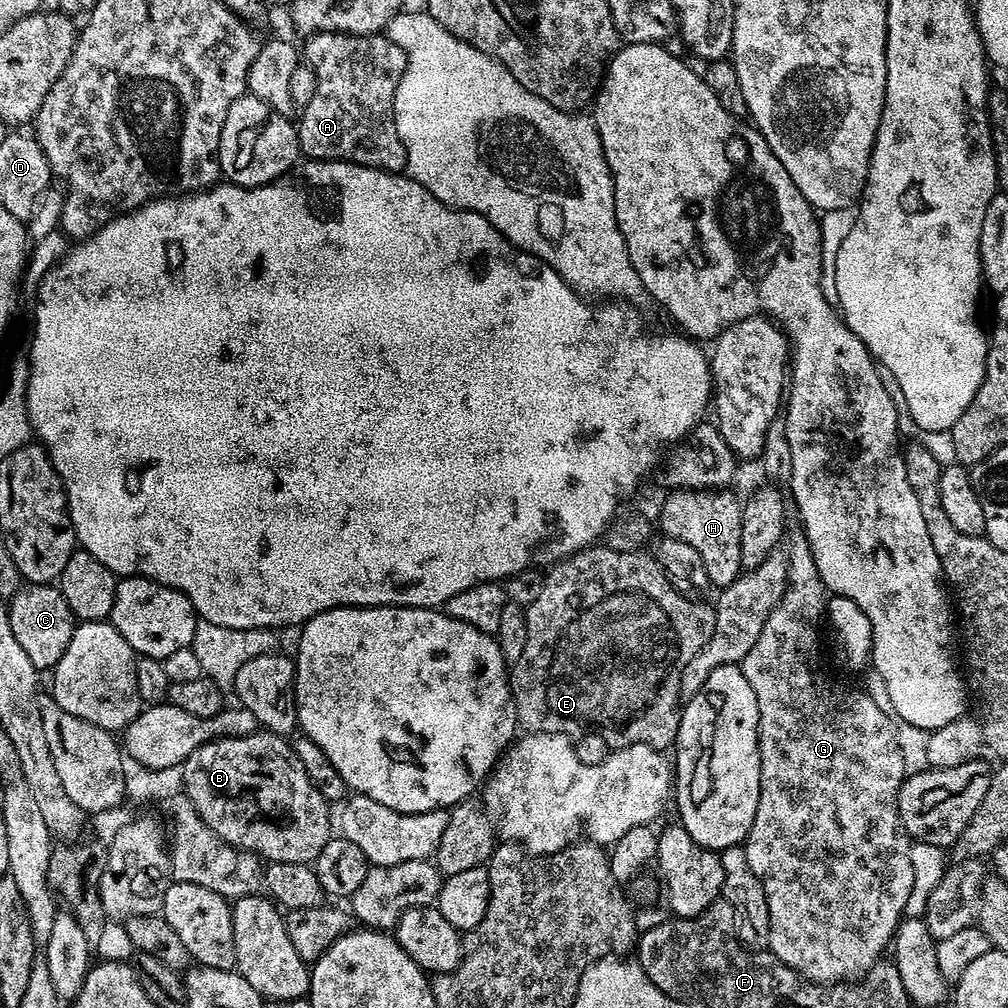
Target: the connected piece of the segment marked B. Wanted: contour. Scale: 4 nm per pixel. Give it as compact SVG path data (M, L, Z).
M257 730L251 732L249 736L222 736L219 740L209 740L207 744L203 744L201 748L194 750L184 759L183 772L183 795L190 798L194 810L202 818L202 822L206 822L206 826L210 826L210 830L214 830L214 834L218 834L218 838L222 838L230 846L241 848L243 852L252 852L259 856L261 861L312 864L318 858L318 854L322 854L322 846L326 846L326 842L333 839L334 820L333 817L332 820L328 817L329 801L325 800L324 795L316 789L314 782L310 782L310 778L306 778L306 770L302 770L302 762L298 762L296 751L292 749L291 743L285 737L277 736L275 732Z

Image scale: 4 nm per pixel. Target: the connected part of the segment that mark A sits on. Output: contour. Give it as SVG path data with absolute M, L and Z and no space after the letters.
M318 32L309 36L302 44L302 60L309 68L314 70L316 85L314 86L314 98L310 98L308 104L303 105L298 119L298 135L300 137L300 151L310 160L347 160L349 164L361 164L367 168L380 168L383 172L403 173L408 167L408 155L404 149L402 138L398 134L398 126L394 122L394 98L398 90L398 82L402 82L402 74L406 70L406 54L402 46L398 46L387 34L374 36L352 36L348 32Z

